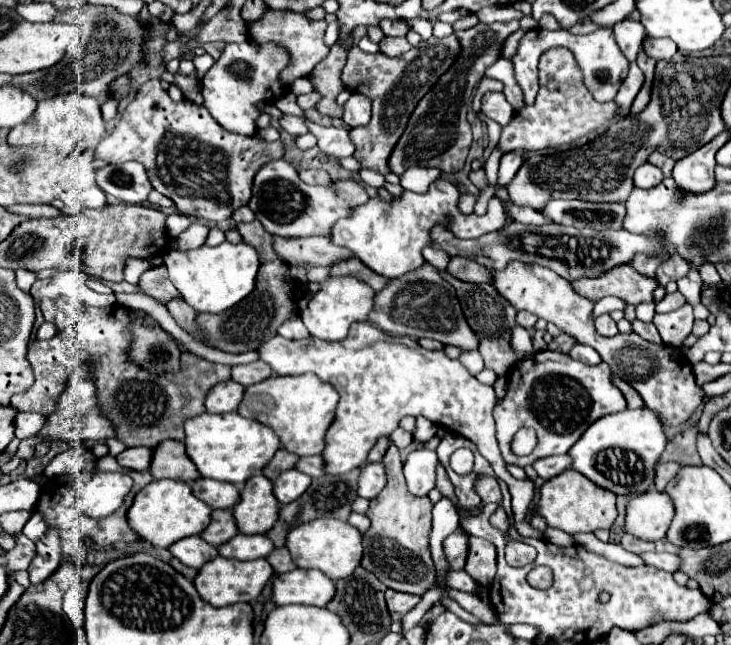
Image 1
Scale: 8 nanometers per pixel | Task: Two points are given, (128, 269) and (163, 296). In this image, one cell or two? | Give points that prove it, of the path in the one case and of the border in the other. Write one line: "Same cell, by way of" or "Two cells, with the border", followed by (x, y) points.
Two cells, with the border (138, 284), (139, 278), (141, 277), (141, 274), (143, 274), (143, 272), (146, 272), (147, 270), (149, 270), (149, 268), (158, 265), (164, 265)

